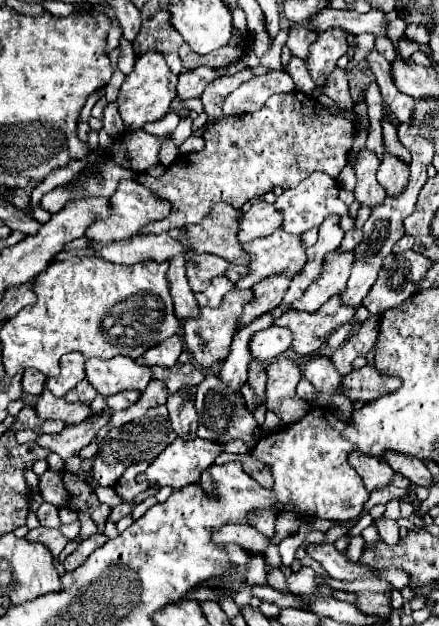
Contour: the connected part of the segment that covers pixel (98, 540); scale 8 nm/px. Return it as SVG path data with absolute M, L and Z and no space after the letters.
M93 534L91 538L83 540L83 542L77 546L77 550L75 550L73 554L69 554L69 558L65 558L65 562L63 562L65 570L71 572L71 570L75 570L77 566L81 566L81 564L83 564L99 546L103 546L107 540L109 540L109 538L107 538L105 534Z

